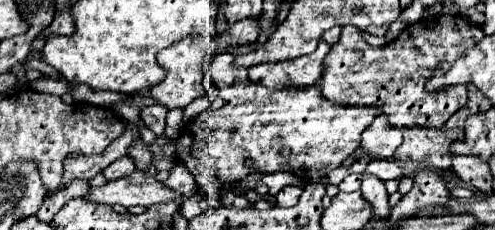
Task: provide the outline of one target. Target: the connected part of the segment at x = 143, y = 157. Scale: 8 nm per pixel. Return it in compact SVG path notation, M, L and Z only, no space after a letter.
M142 139L134 141L134 145L130 145L128 157L134 157L136 169L140 169L140 171L148 171L150 163L152 163L152 153L150 153L150 149L144 145Z

